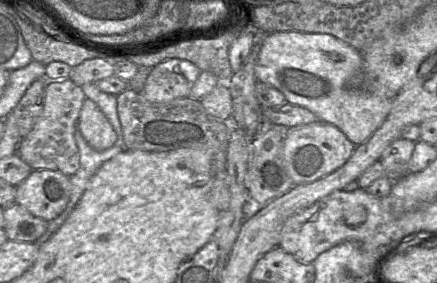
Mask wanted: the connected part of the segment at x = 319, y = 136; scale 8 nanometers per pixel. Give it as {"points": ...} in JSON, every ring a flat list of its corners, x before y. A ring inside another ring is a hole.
{"points":[[323,121,289,128,284,142,284,167,295,184,313,182,344,165,354,145,336,126]]}

